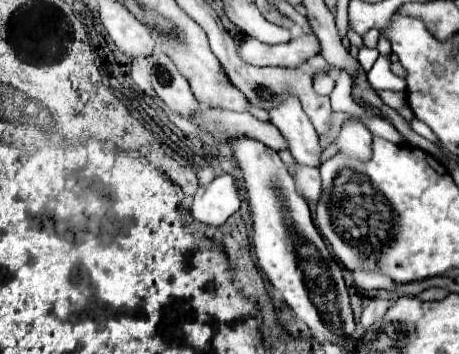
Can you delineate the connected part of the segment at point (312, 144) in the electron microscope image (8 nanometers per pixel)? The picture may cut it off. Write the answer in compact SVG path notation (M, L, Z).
M297 98L285 100L279 108L269 110L271 122L279 128L283 138L289 144L289 152L297 160L297 164L305 164L311 168L317 168L321 164L321 146L317 132L303 112Z

